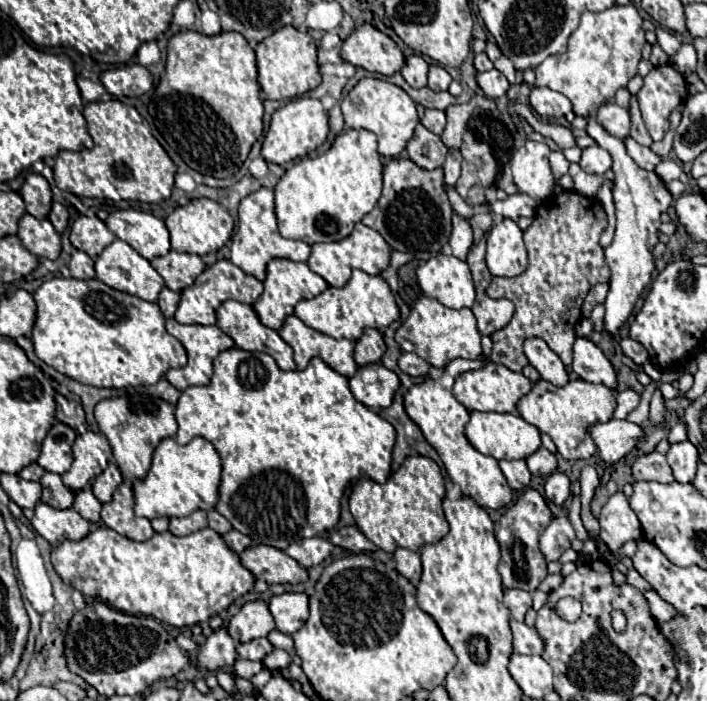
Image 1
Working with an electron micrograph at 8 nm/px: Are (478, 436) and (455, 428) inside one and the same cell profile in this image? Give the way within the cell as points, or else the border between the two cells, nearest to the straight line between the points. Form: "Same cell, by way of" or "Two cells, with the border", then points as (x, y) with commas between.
Two cells, with the border (470, 413), (469, 423), (465, 426), (467, 440), (481, 454), (493, 456), (498, 461)

